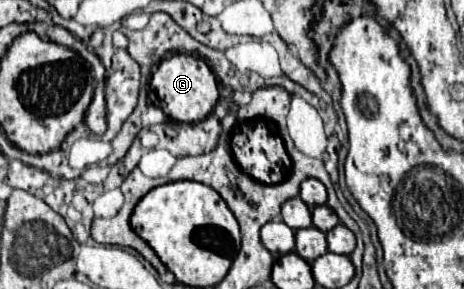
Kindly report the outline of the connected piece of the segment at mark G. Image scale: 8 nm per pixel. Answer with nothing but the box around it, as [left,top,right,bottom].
[149,55,219,123]

